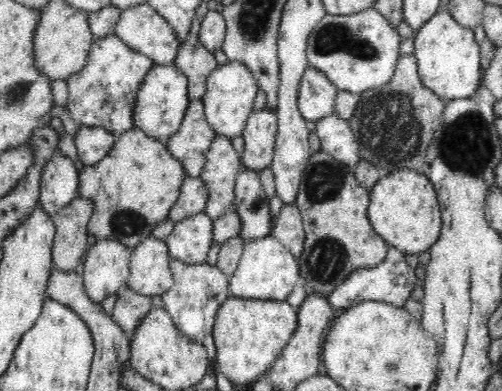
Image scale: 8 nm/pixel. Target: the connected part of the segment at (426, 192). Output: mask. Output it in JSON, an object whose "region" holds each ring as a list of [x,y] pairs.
{"region":[[[403,169],[383,177],[369,190],[369,222],[390,246],[405,254],[428,251],[441,236],[442,214],[434,185],[422,172]]]}

